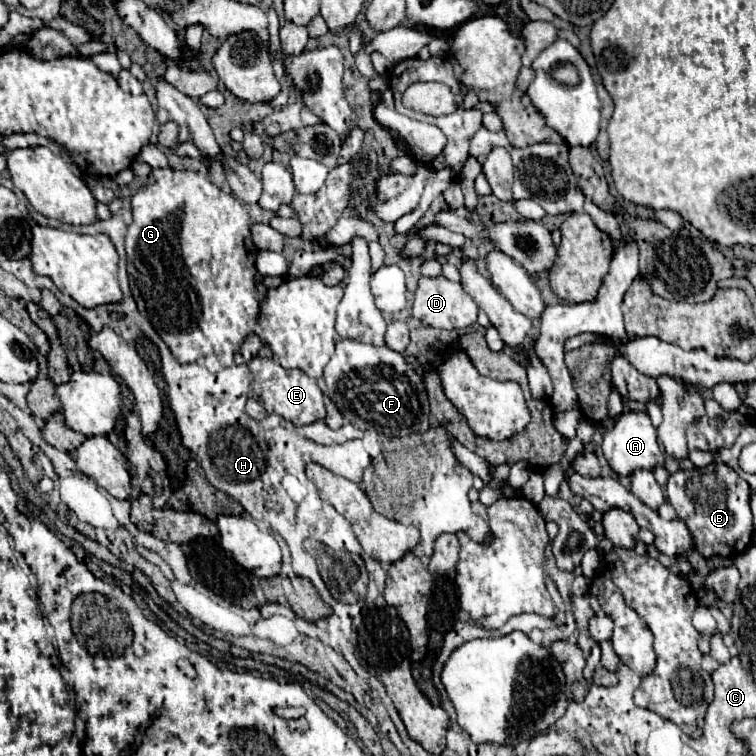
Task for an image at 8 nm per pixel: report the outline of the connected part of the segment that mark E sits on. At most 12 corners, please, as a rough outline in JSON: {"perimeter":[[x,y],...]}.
{"perimeter":[[255,356],[253,398],[295,426],[325,418],[315,378]]}

